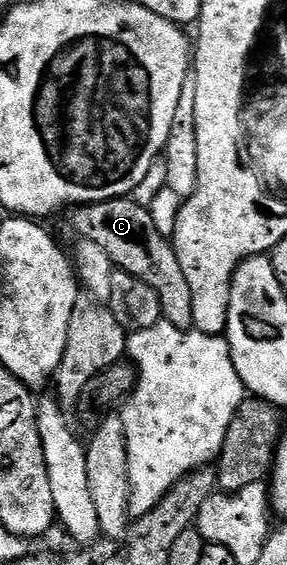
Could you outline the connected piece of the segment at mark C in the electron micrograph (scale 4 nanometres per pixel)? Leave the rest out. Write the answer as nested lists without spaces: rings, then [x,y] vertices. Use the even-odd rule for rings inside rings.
[[[131,197],[108,199],[106,202],[87,203],[76,206],[71,223],[80,238],[94,241],[106,250],[113,265],[139,281],[147,281],[161,298],[164,318],[182,329],[193,322],[193,297],[187,277],[183,277],[183,265],[175,253],[172,242],[157,228],[153,211],[139,205]]]

